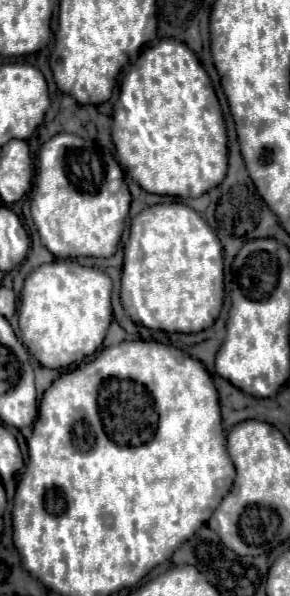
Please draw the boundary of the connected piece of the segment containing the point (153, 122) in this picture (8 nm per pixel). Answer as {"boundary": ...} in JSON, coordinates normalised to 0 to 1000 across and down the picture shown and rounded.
{"boundary":[[[566,64],[486,86],[421,134],[386,235],[421,285],[503,322],[683,332],[766,305],[786,282],[779,208],[717,124],[641,74]]]}

